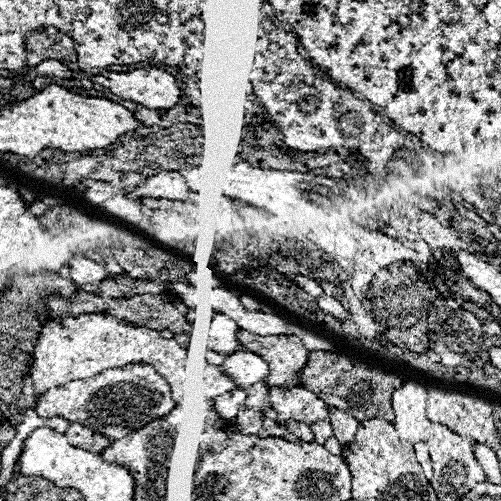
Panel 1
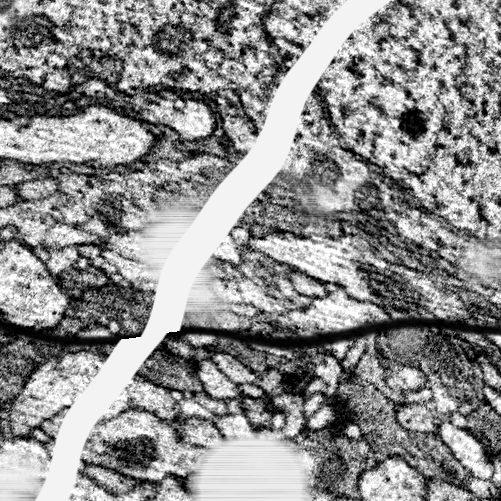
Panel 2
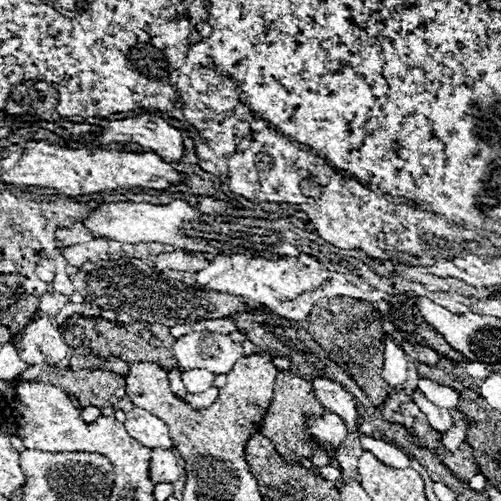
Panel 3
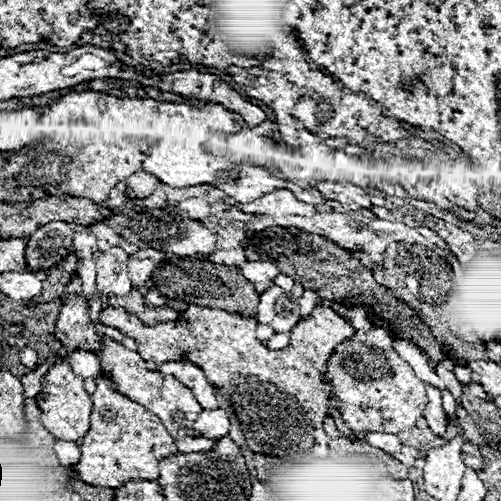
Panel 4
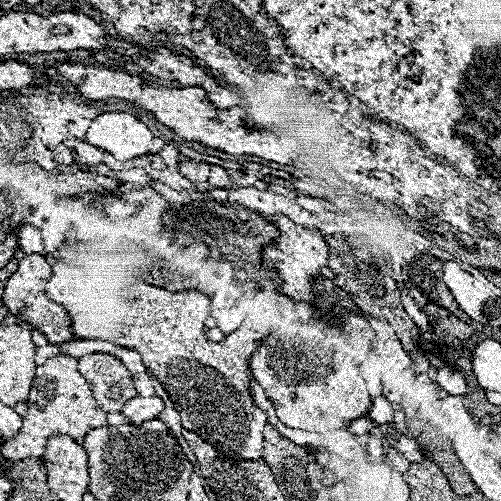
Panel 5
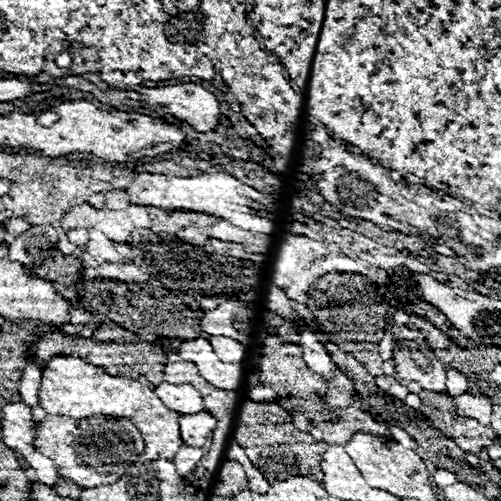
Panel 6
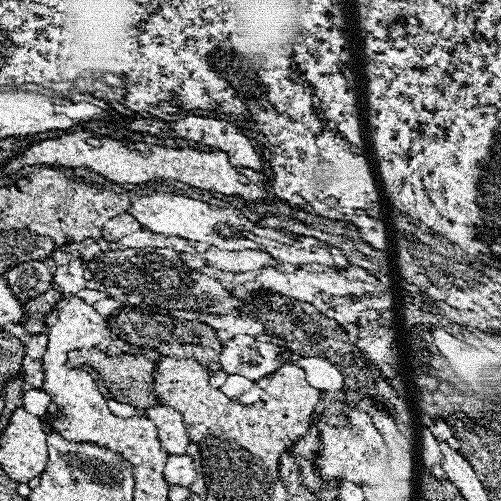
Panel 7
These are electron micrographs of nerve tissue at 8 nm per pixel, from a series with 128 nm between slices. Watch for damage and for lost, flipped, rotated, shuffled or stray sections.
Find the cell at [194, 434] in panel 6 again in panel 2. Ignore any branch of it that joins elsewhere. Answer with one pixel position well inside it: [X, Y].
[237, 430]

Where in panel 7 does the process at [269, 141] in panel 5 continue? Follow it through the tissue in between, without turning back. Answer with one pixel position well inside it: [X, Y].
[130, 164]

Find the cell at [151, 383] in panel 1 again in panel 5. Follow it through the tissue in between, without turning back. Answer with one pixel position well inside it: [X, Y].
[61, 402]

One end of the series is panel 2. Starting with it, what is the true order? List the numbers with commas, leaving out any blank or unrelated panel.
2, 1, 6, 3, 7, 4, 5

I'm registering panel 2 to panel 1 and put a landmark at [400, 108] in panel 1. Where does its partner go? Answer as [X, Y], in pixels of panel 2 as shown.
[425, 187]

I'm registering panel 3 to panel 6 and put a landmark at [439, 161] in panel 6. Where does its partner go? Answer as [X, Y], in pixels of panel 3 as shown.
[423, 182]

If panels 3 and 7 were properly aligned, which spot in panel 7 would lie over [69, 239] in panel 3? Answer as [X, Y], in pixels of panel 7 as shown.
[115, 231]

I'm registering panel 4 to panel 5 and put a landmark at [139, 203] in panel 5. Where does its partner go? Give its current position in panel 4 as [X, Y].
[198, 230]

